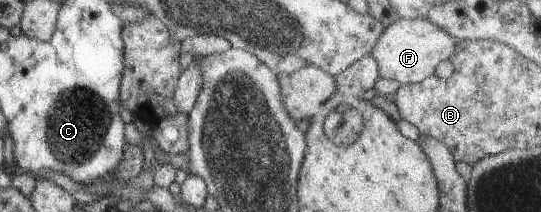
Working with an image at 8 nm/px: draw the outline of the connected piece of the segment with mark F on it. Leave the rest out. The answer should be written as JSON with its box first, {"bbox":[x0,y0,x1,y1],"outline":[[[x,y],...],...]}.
{"bbox":[369,18,456,85],"outline":[[[426,18],[399,19],[383,27],[369,55],[377,63],[379,77],[397,81],[400,85],[419,83],[421,79],[434,74],[439,62],[449,59],[456,43],[454,37],[429,23]]]}

